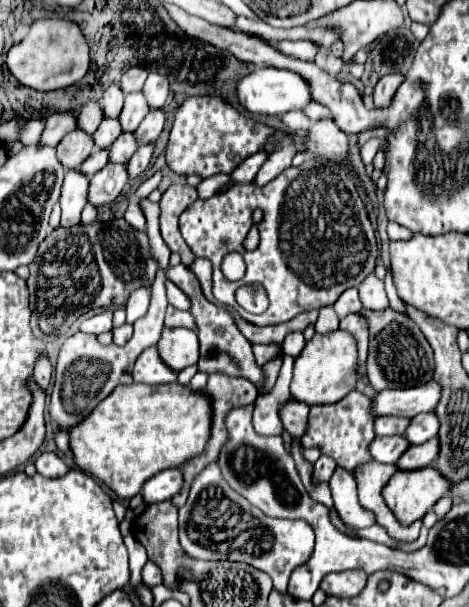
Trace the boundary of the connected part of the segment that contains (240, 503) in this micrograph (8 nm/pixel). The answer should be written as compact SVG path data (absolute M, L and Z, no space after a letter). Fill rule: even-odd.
M217 463L205 467L193 481L187 503L179 509L179 543L193 559L243 561L269 573L273 587L287 591L289 575L313 551L313 529L305 521L273 519L235 493L223 479Z

